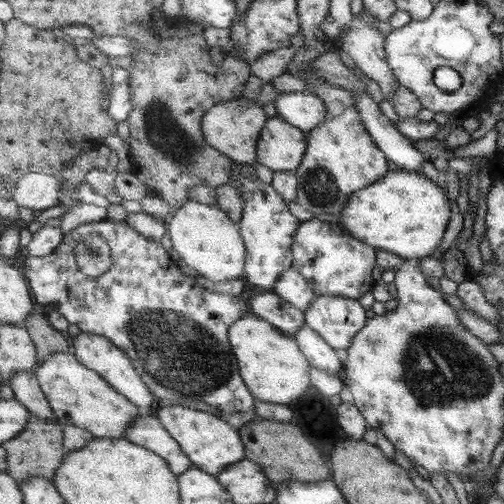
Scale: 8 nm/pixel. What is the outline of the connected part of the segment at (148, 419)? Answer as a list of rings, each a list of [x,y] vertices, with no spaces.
[[[148,413],[137,416],[125,432],[125,438],[162,456],[177,475],[195,466],[177,440],[169,434],[159,416],[155,418]]]

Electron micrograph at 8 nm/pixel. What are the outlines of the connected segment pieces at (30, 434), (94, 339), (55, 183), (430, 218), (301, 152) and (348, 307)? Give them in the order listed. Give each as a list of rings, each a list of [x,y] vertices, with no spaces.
[[[31,414],[29,424],[27,424],[27,428],[23,430],[23,433],[2,445],[8,452],[8,473],[20,484],[31,476],[53,481],[55,472],[63,464],[63,458],[66,454],[62,426],[59,423],[55,424],[55,422],[43,420],[35,414]]]
[[[81,332],[72,339],[72,343],[73,352],[77,355],[81,364],[85,364],[87,368],[100,373],[105,380],[108,380],[109,384],[113,385],[113,388],[117,389],[117,392],[127,397],[129,401],[133,401],[133,404],[137,405],[141,410],[147,411],[149,409],[156,397],[149,389],[148,384],[145,384],[143,377],[141,377],[135,365],[133,365],[133,361],[123,349],[113,344],[113,341],[110,341],[107,337],[93,333]]]
[[[29,172],[21,176],[13,190],[13,199],[17,202],[17,206],[29,208],[31,213],[39,213],[63,202],[59,191],[61,183],[57,178],[43,172]]]
[[[389,171],[380,181],[349,196],[345,208],[339,212],[339,224],[353,237],[379,250],[387,250],[404,260],[417,261],[431,254],[438,254],[437,248],[443,242],[451,216],[453,216],[451,202],[440,181],[434,182],[421,172]]]
[[[273,116],[261,132],[258,163],[274,172],[297,171],[308,152],[307,133],[289,124],[280,116]]]
[[[330,295],[317,296],[305,316],[306,324],[341,354],[351,347],[355,336],[370,320],[359,300]]]

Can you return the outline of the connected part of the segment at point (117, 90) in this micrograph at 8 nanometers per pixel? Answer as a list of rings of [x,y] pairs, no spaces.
[[[121,66],[113,68],[109,113],[118,123],[127,121],[135,106],[131,93],[131,78],[129,70],[125,70]]]

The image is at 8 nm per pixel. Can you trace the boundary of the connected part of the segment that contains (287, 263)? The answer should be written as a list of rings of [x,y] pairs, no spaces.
[[[234,162],[230,182],[235,183],[243,193],[244,217],[239,225],[247,249],[246,280],[260,287],[264,292],[273,292],[273,286],[277,284],[277,280],[281,278],[283,272],[293,266],[292,248],[302,222],[289,212],[284,196],[277,192],[272,183],[266,184],[257,176],[247,178],[243,171],[245,171],[245,165]]]

